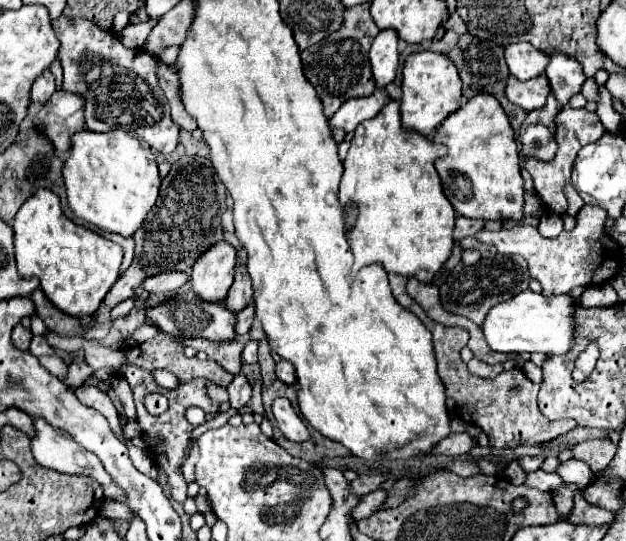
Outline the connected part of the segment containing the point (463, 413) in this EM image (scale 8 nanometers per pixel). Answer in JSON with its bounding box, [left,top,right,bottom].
[388,273,578,449]

